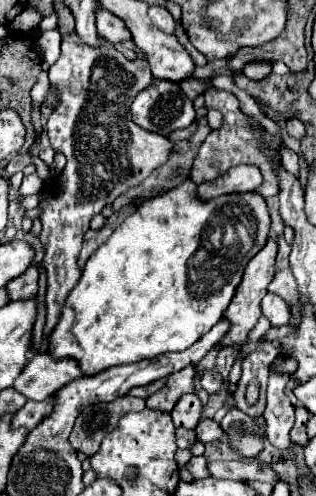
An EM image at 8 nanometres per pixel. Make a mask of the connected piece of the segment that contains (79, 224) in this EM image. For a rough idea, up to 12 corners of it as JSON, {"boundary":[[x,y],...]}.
{"boundary":[[62,36],[46,134],[68,160],[42,208],[46,326],[90,220],[168,162],[132,122],[146,60]]}

